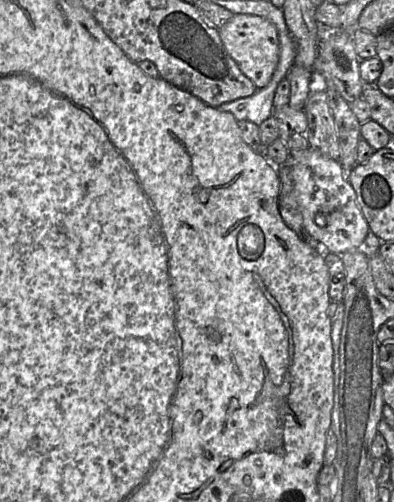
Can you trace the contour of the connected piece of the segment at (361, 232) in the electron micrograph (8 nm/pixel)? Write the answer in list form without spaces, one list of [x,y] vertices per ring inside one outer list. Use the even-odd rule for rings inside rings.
[[[310,147],[302,152],[290,152],[288,160],[282,166],[289,168],[293,182],[293,198],[302,214],[303,226],[314,239],[324,244],[324,250],[342,255],[351,250],[364,248],[370,228],[358,205],[355,190],[347,179],[347,172],[340,162]]]

